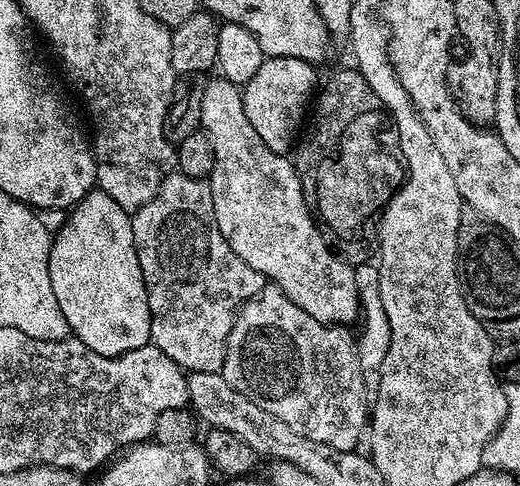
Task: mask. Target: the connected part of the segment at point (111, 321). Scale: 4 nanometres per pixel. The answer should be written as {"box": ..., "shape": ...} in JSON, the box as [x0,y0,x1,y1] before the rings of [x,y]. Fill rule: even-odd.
{"box":[48,187,152,357],"shape":[[[94,187],[77,205],[72,206],[65,216],[63,227],[53,236],[48,270],[50,287],[54,287],[54,299],[58,299],[58,307],[62,307],[62,315],[66,315],[71,336],[86,343],[90,351],[98,351],[98,355],[107,357],[120,357],[123,353],[129,353],[151,342],[152,316],[146,283],[142,279],[142,267],[138,263],[132,218],[129,210],[118,207],[118,203],[114,203],[114,199],[106,195],[106,191]]]}

